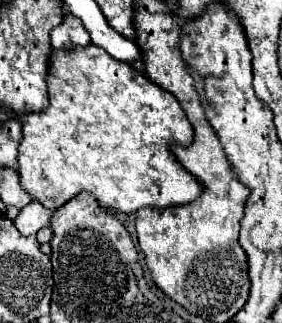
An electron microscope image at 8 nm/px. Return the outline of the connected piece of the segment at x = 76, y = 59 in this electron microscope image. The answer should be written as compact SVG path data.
M95 44L85 48L73 46L67 52L53 50L47 82L51 104L45 112L23 116L23 144L19 146L21 186L33 200L55 210L87 190L103 208L135 214L141 208L183 206L201 196L203 184L179 164L171 150L175 144L187 148L195 138L185 110L171 92Z

